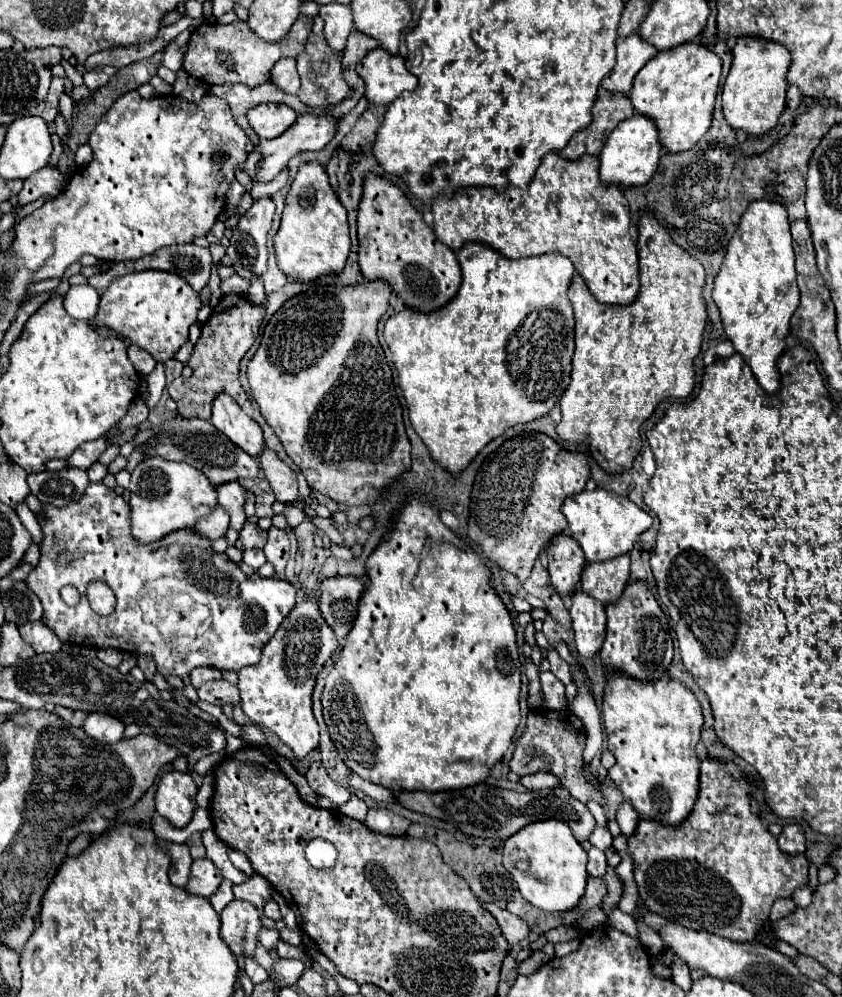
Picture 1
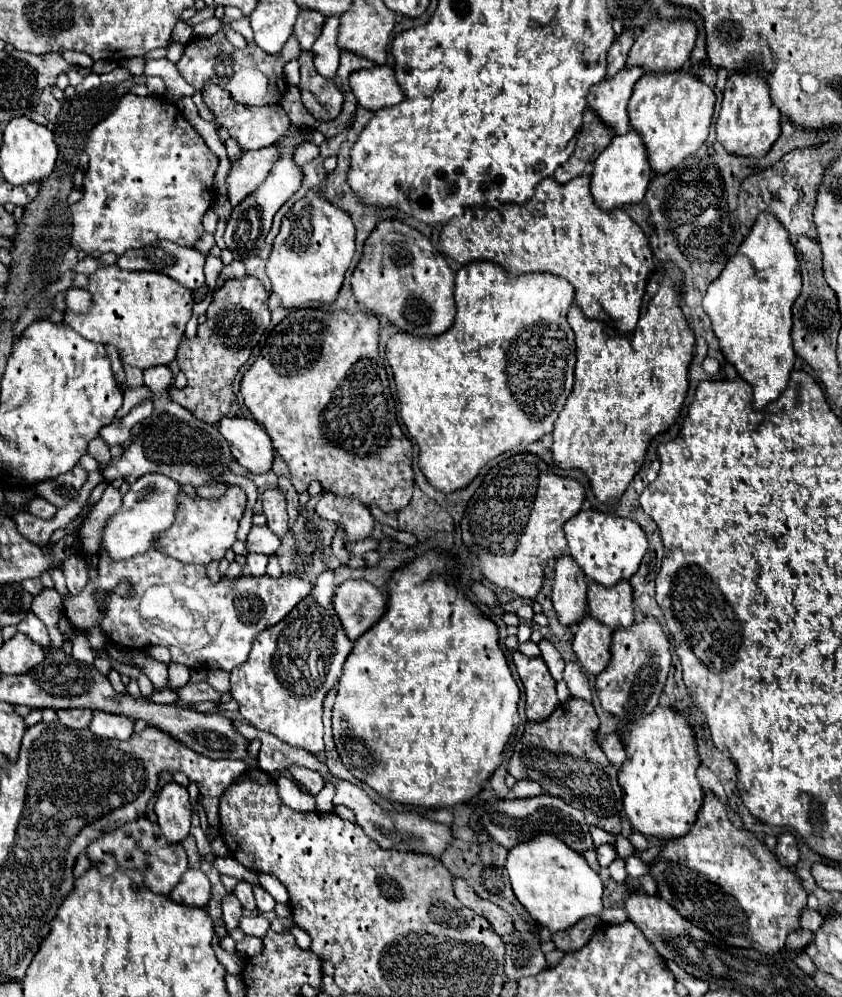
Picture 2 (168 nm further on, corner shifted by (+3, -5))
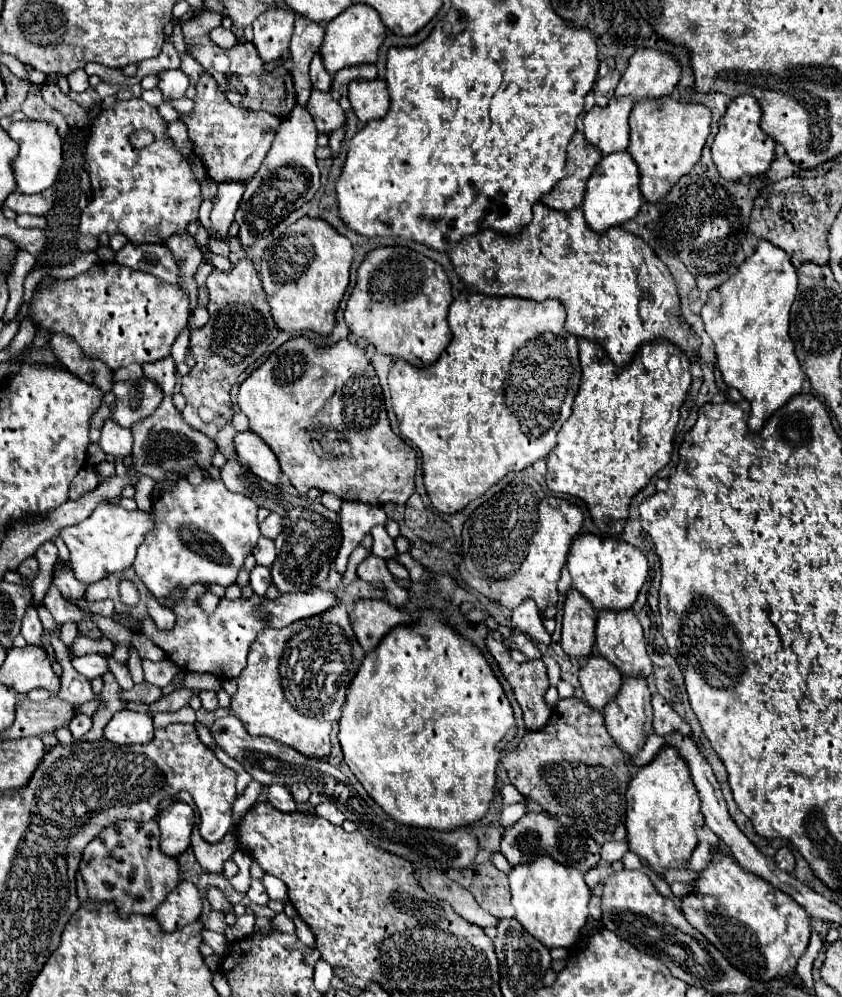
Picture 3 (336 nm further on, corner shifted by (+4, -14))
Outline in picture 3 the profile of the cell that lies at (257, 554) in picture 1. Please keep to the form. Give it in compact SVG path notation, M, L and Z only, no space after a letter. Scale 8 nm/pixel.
M256 565L250 571L250 585L252 585L252 589L254 589L256 595L264 595L266 589L272 585L270 569L268 567L262 567L262 565Z

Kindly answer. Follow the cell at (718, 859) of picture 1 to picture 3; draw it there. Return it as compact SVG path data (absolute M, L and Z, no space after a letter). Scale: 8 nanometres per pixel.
M718 851L714 853L710 865L702 869L698 879L692 883L692 891L682 897L682 915L720 953L724 953L736 969L762 981L788 975L806 951L810 939L810 917L804 907L800 907L788 893L772 887L758 875L748 873L744 867L740 867L740 863L736 863L732 855L724 855Z

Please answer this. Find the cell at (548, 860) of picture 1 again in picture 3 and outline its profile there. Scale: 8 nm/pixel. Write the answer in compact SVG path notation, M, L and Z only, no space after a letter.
M540 855L532 863L522 863L508 873L512 903L520 925L546 947L574 947L580 941L580 927L588 921L588 903L592 897L590 887L584 881L584 873L574 867L556 863L552 857Z

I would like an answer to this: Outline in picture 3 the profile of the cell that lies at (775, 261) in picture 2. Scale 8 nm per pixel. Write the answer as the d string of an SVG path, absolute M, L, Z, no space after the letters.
M762 239L758 241L754 255L738 267L738 273L732 275L732 279L726 279L714 293L710 293L708 303L702 307L706 333L716 347L716 365L724 381L738 389L752 407L748 419L752 431L760 431L764 421L776 409L788 403L790 397L798 395L806 379L788 335L788 315L796 289L796 267L788 259L788 253Z

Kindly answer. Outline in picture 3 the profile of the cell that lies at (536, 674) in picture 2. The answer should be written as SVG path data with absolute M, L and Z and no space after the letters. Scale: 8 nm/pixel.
M492 637L486 639L486 645L490 649L490 653L494 655L494 659L498 661L504 677L508 679L508 683L512 685L512 691L514 691L514 697L516 701L520 703L522 711L524 711L524 723L526 723L526 729L528 731L538 731L540 727L544 727L544 723L548 723L548 715L552 713L552 709L548 707L548 703L544 701L544 695L550 687L548 683L548 675L546 675L546 667L542 663L542 659L532 659L532 661L526 661L526 663L516 663L512 661L510 657L510 651L500 643L500 641L494 641Z

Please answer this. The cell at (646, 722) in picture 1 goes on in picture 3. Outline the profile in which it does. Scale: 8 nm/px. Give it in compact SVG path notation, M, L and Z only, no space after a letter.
M670 743L630 779L626 791L626 831L628 845L638 857L646 859L648 865L662 875L668 867L680 869L692 855L698 837L696 829L704 825L700 811L700 797L692 783L688 763L678 755Z

